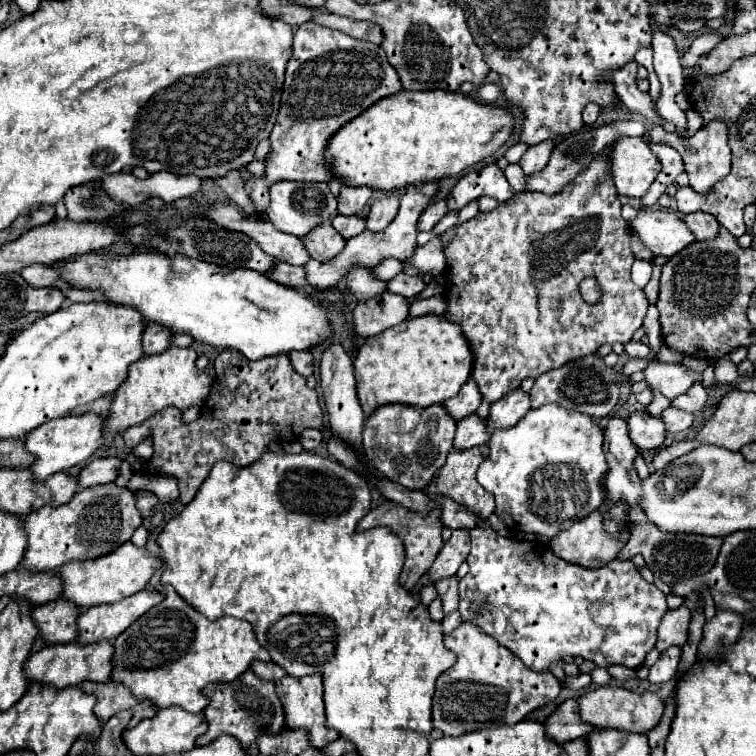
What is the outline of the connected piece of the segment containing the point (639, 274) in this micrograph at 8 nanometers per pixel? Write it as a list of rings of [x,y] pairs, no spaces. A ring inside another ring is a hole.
[[[637,262],[637,264],[633,264],[633,268],[631,268],[631,278],[639,284],[639,288],[645,288],[645,284],[647,284],[649,278],[651,278],[651,264],[647,264],[647,262]]]

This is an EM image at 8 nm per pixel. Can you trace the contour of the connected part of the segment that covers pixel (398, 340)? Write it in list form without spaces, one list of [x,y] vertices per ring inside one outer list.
[[[433,314],[411,318],[409,322],[405,320],[367,338],[357,348],[353,358],[357,398],[365,416],[383,404],[407,404],[417,408],[441,404],[457,396],[471,374],[471,364],[469,346],[457,324]]]

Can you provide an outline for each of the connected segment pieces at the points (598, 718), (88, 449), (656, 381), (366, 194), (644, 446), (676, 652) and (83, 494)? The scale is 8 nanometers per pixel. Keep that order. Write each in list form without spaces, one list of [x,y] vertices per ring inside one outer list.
[[[601,686],[583,694],[577,698],[577,704],[579,704],[581,720],[595,728],[621,728],[627,732],[641,732],[641,734],[647,734],[651,728],[657,726],[665,708],[665,702],[653,692],[647,692],[645,698],[643,694],[625,688],[613,688],[613,686]]]
[[[81,414],[81,416],[65,416],[41,424],[25,438],[25,448],[35,456],[33,466],[29,468],[33,480],[45,480],[51,474],[67,472],[69,468],[83,464],[101,444],[101,418],[95,414]]]
[[[651,360],[643,370],[645,382],[653,392],[659,392],[673,400],[679,394],[685,394],[693,382],[701,382],[701,374],[695,374],[681,364],[663,364]]]
[[[343,186],[341,188],[341,194],[339,194],[339,214],[343,216],[357,216],[363,212],[367,200],[371,198],[373,190],[371,188],[349,188],[349,186]]]
[[[635,410],[627,418],[629,436],[639,450],[655,450],[665,442],[665,426],[659,418],[647,416],[645,410]]]
[[[671,646],[669,650],[665,650],[659,656],[659,660],[651,666],[651,670],[649,670],[649,682],[661,684],[661,682],[671,680],[677,674],[679,656],[681,656],[681,648],[679,646]]]
[[[115,484],[93,486],[77,492],[69,504],[57,508],[39,508],[23,520],[27,534],[27,550],[21,568],[29,572],[57,572],[63,564],[73,560],[101,558],[121,544],[129,542],[133,530],[141,526],[143,518],[135,506],[133,492]]]

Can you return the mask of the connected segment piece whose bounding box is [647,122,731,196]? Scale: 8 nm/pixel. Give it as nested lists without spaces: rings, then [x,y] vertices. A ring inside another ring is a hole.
[[[713,122],[705,128],[701,128],[691,138],[681,138],[677,134],[669,134],[667,130],[663,130],[663,126],[653,126],[653,128],[649,128],[647,138],[649,138],[649,142],[655,142],[655,144],[673,146],[681,154],[681,158],[685,162],[685,170],[689,174],[689,186],[703,196],[709,194],[711,188],[731,172],[731,148],[727,144],[727,126],[723,122]]]

